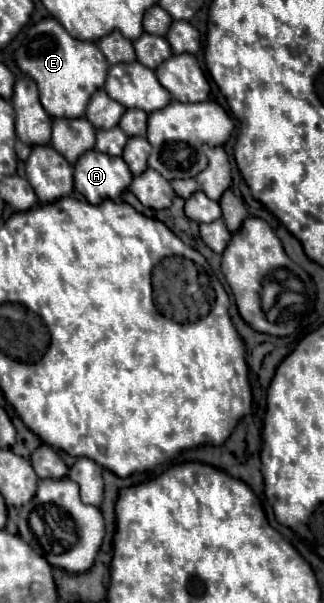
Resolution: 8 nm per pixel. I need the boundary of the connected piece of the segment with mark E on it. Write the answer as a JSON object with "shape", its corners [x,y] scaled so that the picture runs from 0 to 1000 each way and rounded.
{"shape":[[[136,30],[86,50],[80,70],[49,83],[49,106],[74,123],[105,129],[123,149],[123,169],[160,196],[241,196],[241,189],[265,189],[265,169],[278,166],[278,156],[290,156],[290,149],[309,149],[321,143],[340,109],[302,73],[222,63],[167,30]]]}

